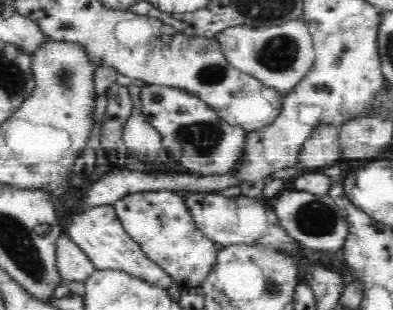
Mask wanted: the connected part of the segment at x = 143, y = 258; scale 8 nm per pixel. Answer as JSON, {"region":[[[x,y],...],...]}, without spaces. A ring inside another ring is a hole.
{"region":[[[113,205],[93,207],[74,214],[64,232],[82,248],[99,270],[127,272],[128,275],[136,276],[152,285],[158,285],[165,291],[175,286],[174,277],[162,266],[149,259],[141,245],[135,242],[130,234],[127,234]]]}

